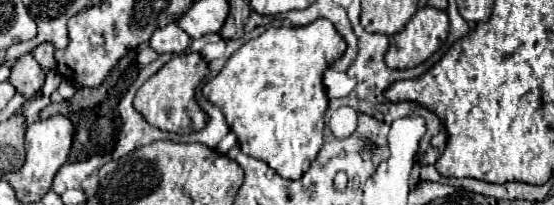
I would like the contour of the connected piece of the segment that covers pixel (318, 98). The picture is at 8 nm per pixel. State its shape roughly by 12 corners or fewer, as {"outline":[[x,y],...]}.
{"outline":[[327,19],[241,45],[203,97],[297,181],[323,143]]}

